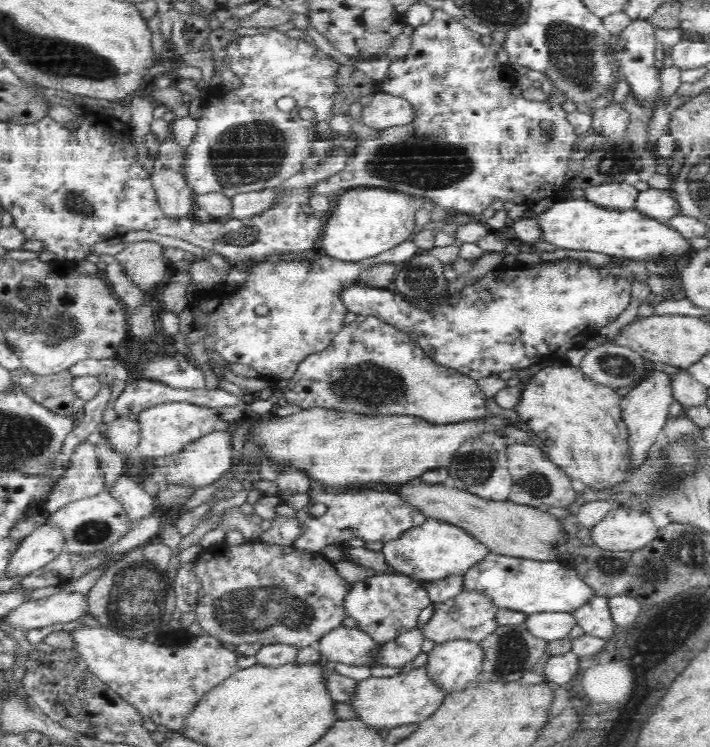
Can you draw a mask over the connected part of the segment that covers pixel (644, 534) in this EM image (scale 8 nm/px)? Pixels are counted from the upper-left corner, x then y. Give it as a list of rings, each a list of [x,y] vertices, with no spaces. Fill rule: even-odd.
[[[618,507],[592,527],[592,540],[608,550],[636,550],[659,536],[648,510]]]

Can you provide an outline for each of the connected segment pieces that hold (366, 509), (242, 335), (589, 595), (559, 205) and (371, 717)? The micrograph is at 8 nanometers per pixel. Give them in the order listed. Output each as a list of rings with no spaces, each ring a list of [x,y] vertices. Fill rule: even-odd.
[[[371,484],[343,487],[326,485],[320,490],[308,489],[306,494],[307,506],[294,509],[294,518],[301,522],[303,533],[291,546],[307,553],[321,553],[332,544],[342,545],[354,538],[362,538],[365,542],[388,543],[407,528],[422,524],[422,521],[427,519],[426,513],[406,500],[401,492],[376,490]],[[318,502],[326,504],[327,511],[318,518],[308,518],[308,510]]]
[[[407,240],[384,252],[376,259],[367,260],[365,263],[347,263],[330,257],[330,260],[320,260],[318,266],[314,260],[307,261],[280,261],[278,264],[250,264],[245,271],[248,275],[247,284],[236,296],[216,291],[212,294],[199,295],[194,299],[194,316],[206,315],[210,324],[206,324],[208,330],[201,342],[206,348],[220,352],[231,364],[248,364],[253,367],[262,378],[280,376],[290,378],[297,369],[298,364],[306,357],[317,352],[326,350],[332,339],[344,327],[343,320],[349,310],[338,299],[339,289],[344,284],[354,284],[356,276],[362,269],[368,268],[376,263],[390,263],[399,266],[413,256],[420,255],[423,250],[414,243]]]
[[[488,551],[464,573],[464,586],[483,590],[494,597],[500,608],[521,610],[528,614],[540,612],[574,613],[590,604],[597,594],[586,583],[577,568],[566,567],[558,561],[546,562],[498,554]]]
[[[571,196],[564,200],[554,199],[553,203],[544,212],[534,216],[540,229],[539,238],[542,242],[550,242],[557,247],[570,250],[592,250],[634,260],[641,260],[645,256],[657,257],[663,253],[689,252],[690,250],[688,242],[683,236],[666,226],[664,222],[642,215],[635,209],[616,211],[593,204],[584,198],[572,198]]]
[[[427,664],[420,668],[413,667],[409,672],[398,673],[390,678],[369,677],[359,684],[358,696],[351,702],[352,708],[356,710],[358,718],[378,729],[421,723],[429,719],[447,697],[446,689],[430,676]]]

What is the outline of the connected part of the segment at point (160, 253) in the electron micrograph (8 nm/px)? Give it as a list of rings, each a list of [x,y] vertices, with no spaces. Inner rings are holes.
[[[154,240],[125,243],[126,246],[115,258],[122,261],[133,282],[142,290],[148,290],[160,283],[168,263],[164,256],[165,247]]]

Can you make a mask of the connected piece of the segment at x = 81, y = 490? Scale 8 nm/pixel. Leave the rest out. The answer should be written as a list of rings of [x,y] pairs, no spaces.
[[[80,444],[68,460],[69,467],[54,486],[54,490],[45,501],[44,509],[54,515],[76,500],[92,498],[107,492],[106,477],[99,463],[94,445]]]

